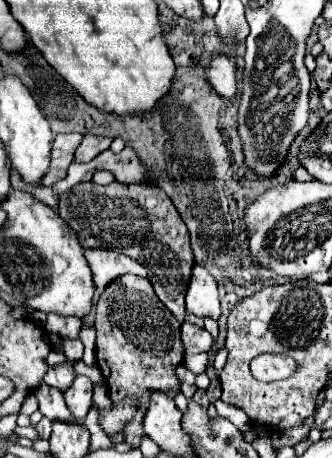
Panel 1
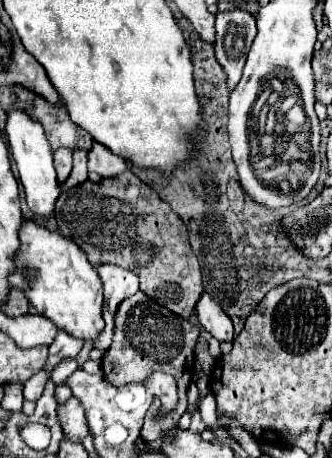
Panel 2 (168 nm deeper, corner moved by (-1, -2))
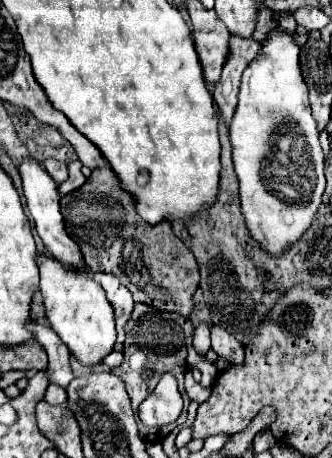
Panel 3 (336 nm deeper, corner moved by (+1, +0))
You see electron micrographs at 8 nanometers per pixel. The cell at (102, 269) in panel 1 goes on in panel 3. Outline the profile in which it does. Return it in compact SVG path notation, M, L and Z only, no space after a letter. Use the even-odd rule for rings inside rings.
M97 272L91 274L91 278L95 282L99 282L107 294L107 300L111 302L111 306L115 308L115 320L117 320L117 342L123 344L125 342L125 324L133 312L135 300L131 296L131 292L119 282L117 276L113 274L105 274L105 272Z

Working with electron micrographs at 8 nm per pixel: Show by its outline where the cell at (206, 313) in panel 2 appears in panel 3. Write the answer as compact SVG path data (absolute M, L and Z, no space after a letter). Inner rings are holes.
M219 326L211 328L211 348L217 352L217 356L225 358L227 364L243 364L245 346Z

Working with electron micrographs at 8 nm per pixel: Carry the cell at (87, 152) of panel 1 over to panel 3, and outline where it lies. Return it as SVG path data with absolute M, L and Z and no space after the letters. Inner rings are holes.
M75 160L75 162L71 162L69 166L67 166L67 170L69 170L69 178L65 180L65 182L61 182L61 184L57 184L59 188L59 194L61 196L65 196L65 194L69 194L69 192L73 192L73 190L77 190L79 186L83 186L85 184L85 176L81 174L81 162L79 160Z

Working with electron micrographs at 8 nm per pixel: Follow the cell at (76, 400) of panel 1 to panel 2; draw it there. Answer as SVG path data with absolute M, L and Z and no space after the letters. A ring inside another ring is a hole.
M69 398L63 406L57 408L57 414L63 426L65 438L69 438L71 442L79 442L83 436L87 436L89 432L87 418L83 414L83 404L77 398Z

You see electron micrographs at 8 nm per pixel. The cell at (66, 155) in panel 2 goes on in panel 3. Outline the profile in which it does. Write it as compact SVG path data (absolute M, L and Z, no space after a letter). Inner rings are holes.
M45 160L43 162L43 168L47 170L47 174L57 182L65 182L67 178L67 162L59 162L59 160Z

